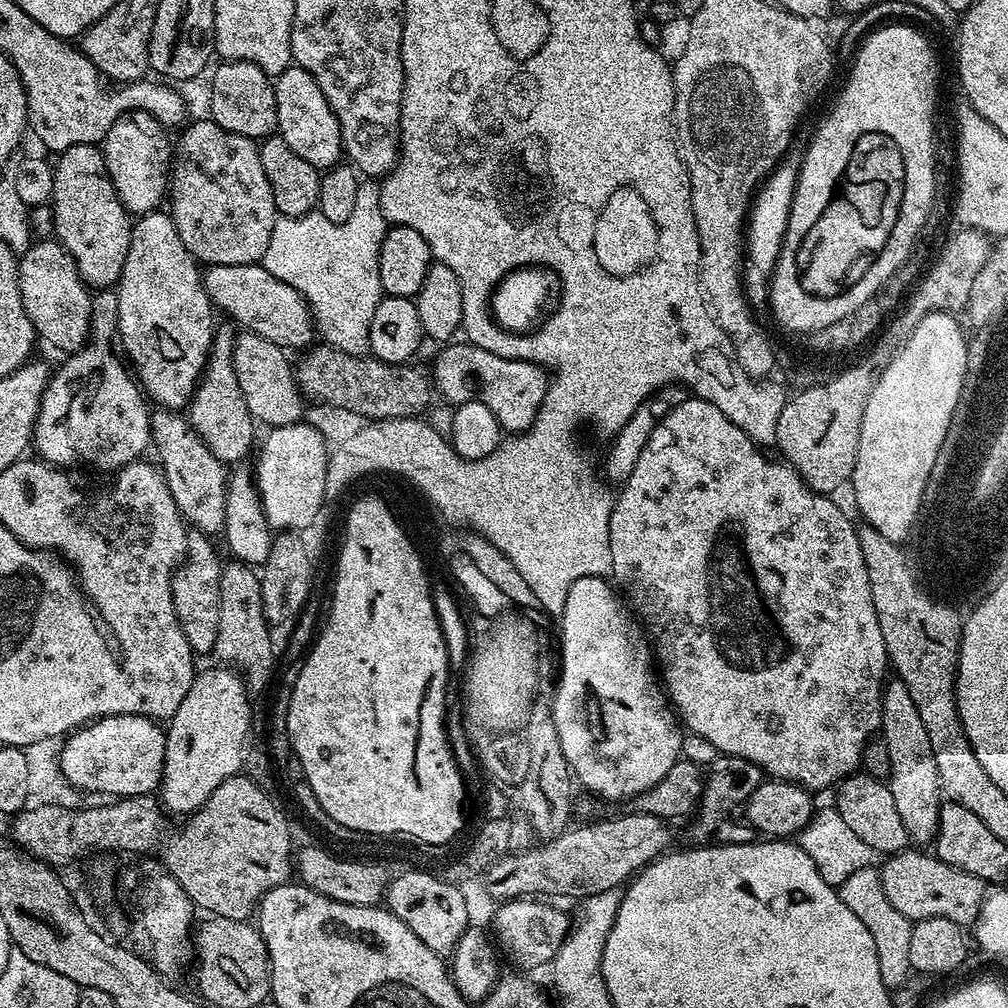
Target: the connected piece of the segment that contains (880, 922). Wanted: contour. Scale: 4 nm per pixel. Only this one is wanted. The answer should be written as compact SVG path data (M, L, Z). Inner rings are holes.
M875 867L863 868L857 870L855 874L850 874L850 878L846 878L846 882L839 885L838 891L842 902L846 902L846 906L850 906L850 910L854 910L855 916L866 925L866 930L870 930L870 938L874 938L874 950L878 954L878 971L882 974L882 982L890 990L902 987L912 972L910 966L910 934L912 933L913 921L908 920L906 914L894 910L893 903L886 896L886 890L882 888L882 878Z

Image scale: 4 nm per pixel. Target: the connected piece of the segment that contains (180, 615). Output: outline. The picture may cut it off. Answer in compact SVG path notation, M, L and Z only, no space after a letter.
M195 530L188 534L188 554L179 568L172 573L172 601L182 634L190 642L193 653L214 653L214 642L218 642L218 586L222 560L212 549L213 541L202 532Z

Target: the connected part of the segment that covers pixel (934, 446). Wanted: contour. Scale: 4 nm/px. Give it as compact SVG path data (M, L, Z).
M951 311L932 312L924 316L922 322L918 322L906 343L877 375L866 402L866 410L862 414L858 458L854 462L850 489L856 495L856 504L864 515L863 523L878 530L882 538L904 542L917 527L916 515L920 512L920 503L926 500L925 492L931 470L942 450L943 439L946 438L947 428L963 392L968 372L968 341L965 329L960 329L959 322L952 316L955 315Z

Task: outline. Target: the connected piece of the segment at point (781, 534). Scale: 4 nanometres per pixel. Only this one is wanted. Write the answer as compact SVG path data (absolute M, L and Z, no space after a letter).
M687 398L681 402L673 403L672 409L665 416L657 420L646 446L642 446L642 454L638 454L638 462L634 462L634 470L628 475L627 480L623 481L624 488L615 497L612 513L610 514L610 558L612 559L611 579L618 585L627 607L634 613L635 619L644 623L643 631L648 631L647 639L650 641L651 651L654 653L655 663L658 665L658 676L662 681L662 687L683 727L693 736L706 738L716 748L717 753L726 755L736 755L738 758L748 759L756 763L764 774L777 780L789 780L792 784L801 784L803 788L817 790L816 788L835 789L841 781L847 779L852 773L861 767L864 759L864 748L869 740L873 739L880 731L880 719L882 718L882 694L886 683L886 675L890 665L888 663L888 651L886 642L882 638L882 626L878 626L878 613L874 610L874 598L870 594L870 578L868 577L868 567L862 558L862 546L860 545L860 533L857 525L852 525L852 520L832 501L831 495L823 492L813 492L807 482L797 474L795 468L783 459L775 458L771 460L768 456L763 456L761 445L754 443L749 436L718 406L714 406L705 400Z

